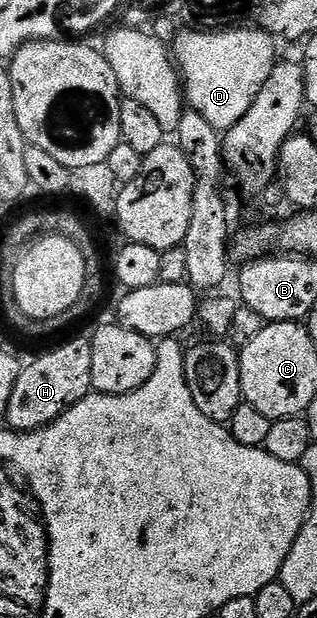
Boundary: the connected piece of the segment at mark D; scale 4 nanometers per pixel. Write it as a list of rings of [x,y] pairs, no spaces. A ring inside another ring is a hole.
[[[219,28],[214,32],[202,29],[191,30],[188,34],[180,33],[174,39],[175,58],[179,61],[179,70],[183,73],[183,86],[187,89],[190,109],[196,110],[220,132],[233,128],[249,112],[253,100],[263,91],[265,80],[269,80],[269,72],[273,72],[277,55],[275,55],[276,39],[262,28],[255,30],[235,30],[239,28]]]

